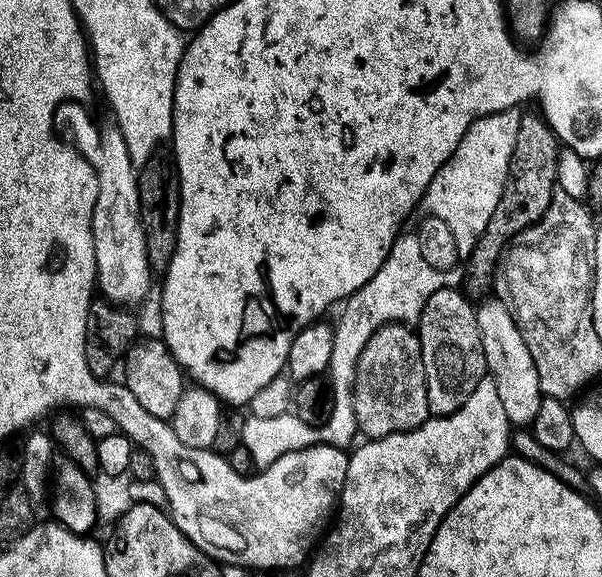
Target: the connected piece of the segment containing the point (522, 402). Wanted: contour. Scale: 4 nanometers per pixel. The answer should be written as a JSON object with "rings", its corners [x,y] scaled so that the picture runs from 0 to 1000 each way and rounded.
{"rings":[[[839,518],[806,520],[799,522],[801,529],[797,525],[792,529],[787,549],[801,605],[807,615],[812,657],[824,662],[824,683],[831,683],[837,718],[844,718],[849,737],[880,738],[902,693],[897,655],[890,648],[890,627],[884,627],[884,614],[877,614],[877,600],[857,565],[854,546],[847,542],[847,530]]]}

